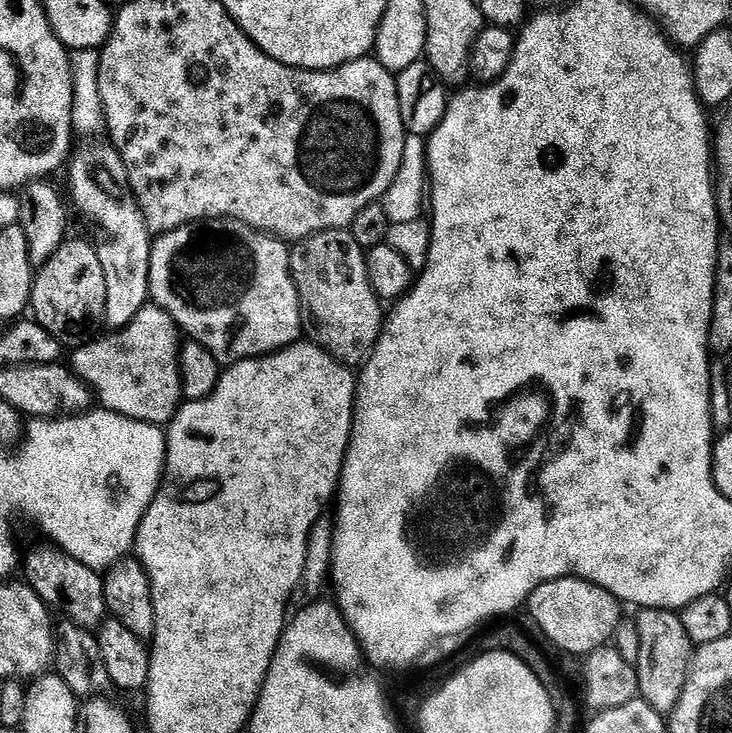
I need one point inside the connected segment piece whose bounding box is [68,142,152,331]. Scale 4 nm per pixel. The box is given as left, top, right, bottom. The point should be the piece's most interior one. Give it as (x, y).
(99, 186)

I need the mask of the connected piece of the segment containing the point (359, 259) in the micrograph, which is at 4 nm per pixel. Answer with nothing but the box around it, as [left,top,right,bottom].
[290,228,386,366]

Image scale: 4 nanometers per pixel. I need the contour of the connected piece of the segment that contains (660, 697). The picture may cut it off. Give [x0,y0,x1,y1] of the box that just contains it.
[635,608,694,714]

